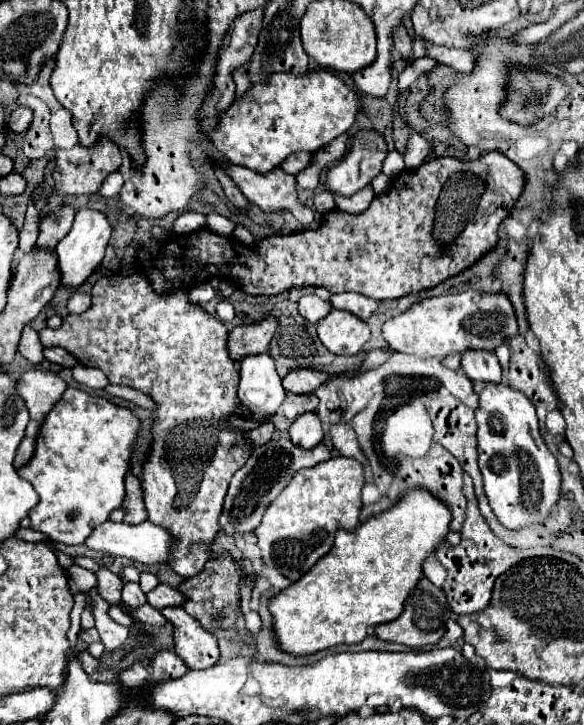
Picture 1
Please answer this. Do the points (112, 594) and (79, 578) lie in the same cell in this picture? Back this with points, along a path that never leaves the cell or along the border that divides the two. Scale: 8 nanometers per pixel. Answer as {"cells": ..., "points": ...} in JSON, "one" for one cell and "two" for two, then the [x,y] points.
{"cells":"two","points":[[73,564],[92,570],[97,575],[97,580],[99,581],[97,587]]}

